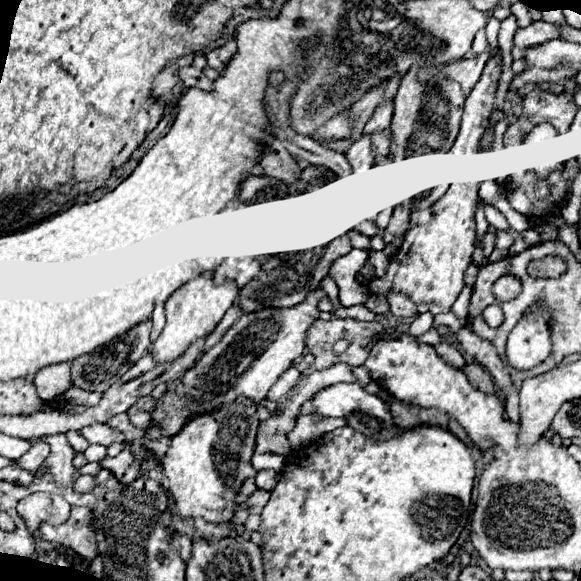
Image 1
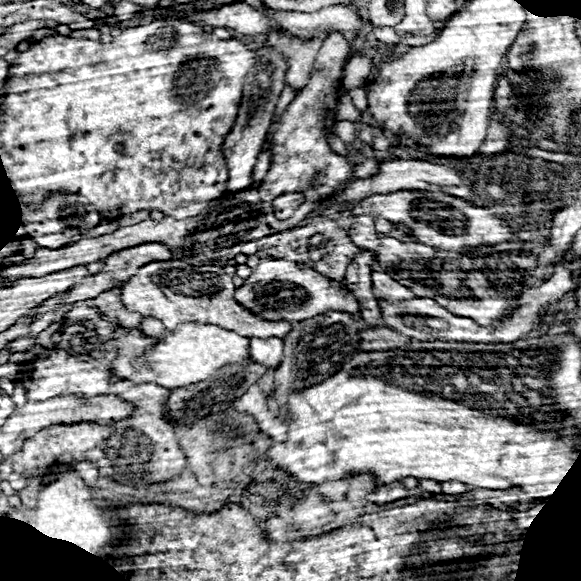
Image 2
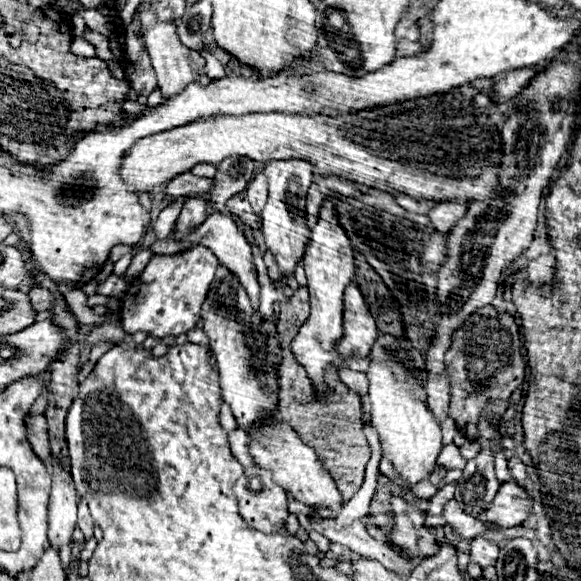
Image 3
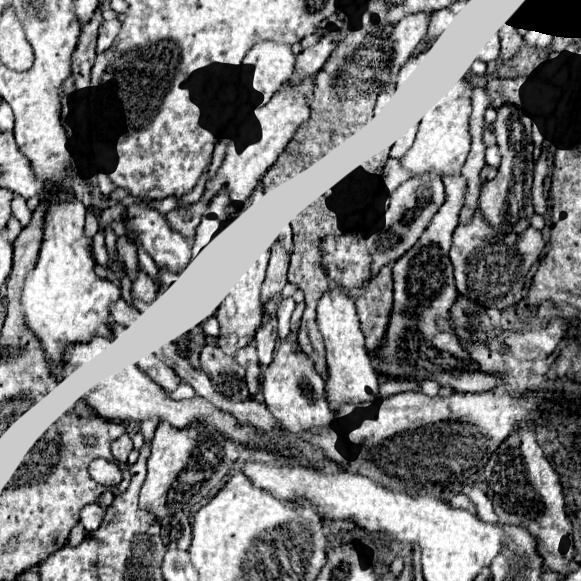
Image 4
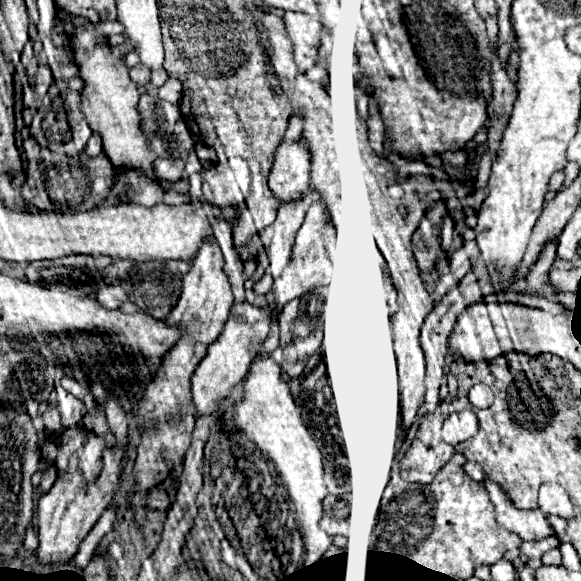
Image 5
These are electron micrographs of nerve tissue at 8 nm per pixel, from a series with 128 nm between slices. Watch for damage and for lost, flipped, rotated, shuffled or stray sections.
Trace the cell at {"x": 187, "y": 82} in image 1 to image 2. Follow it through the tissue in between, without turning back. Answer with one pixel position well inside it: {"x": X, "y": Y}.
{"x": 394, "y": 491}

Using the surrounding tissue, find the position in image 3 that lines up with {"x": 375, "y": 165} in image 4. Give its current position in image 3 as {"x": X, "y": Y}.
{"x": 355, "y": 426}

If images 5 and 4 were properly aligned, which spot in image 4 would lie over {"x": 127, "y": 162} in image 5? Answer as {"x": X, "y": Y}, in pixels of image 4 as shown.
{"x": 426, "y": 246}

